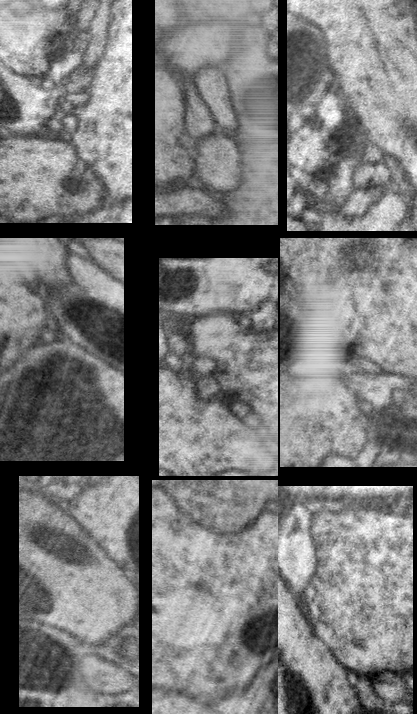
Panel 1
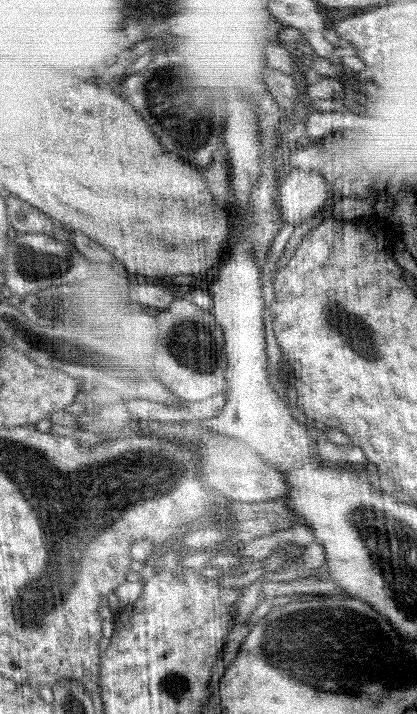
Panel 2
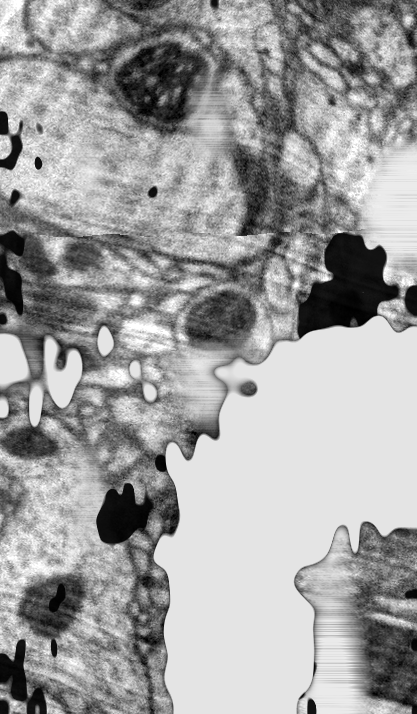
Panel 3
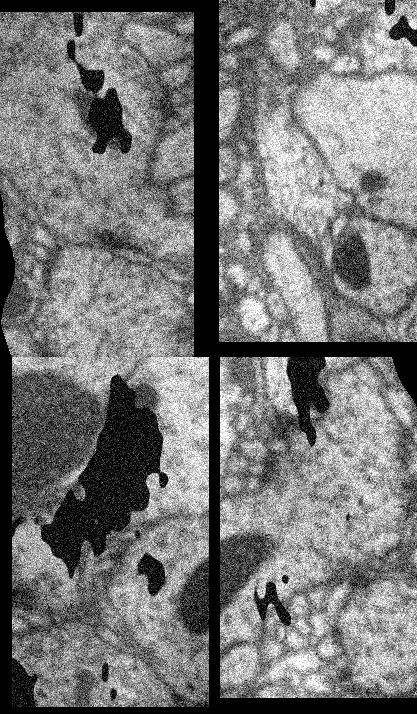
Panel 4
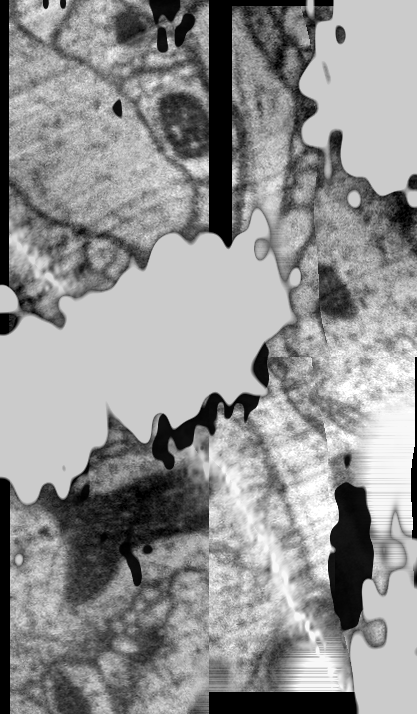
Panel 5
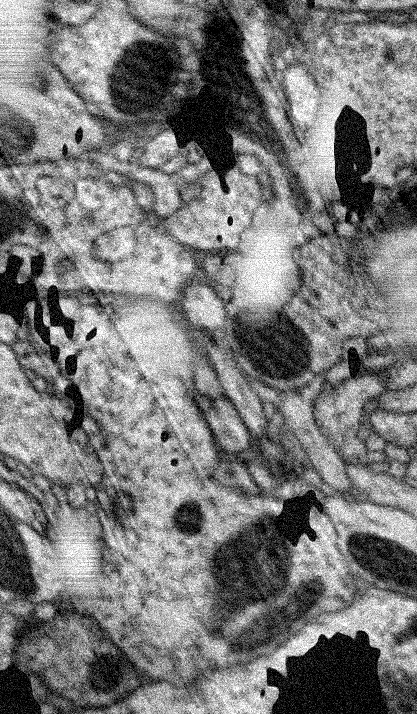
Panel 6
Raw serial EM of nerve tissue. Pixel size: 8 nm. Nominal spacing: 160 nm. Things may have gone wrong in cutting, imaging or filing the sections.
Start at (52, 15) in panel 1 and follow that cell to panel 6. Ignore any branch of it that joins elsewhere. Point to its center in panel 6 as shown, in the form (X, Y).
(23, 504)

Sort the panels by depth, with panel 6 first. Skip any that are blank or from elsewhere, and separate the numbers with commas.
6, 1, 4, 5, 2, 3

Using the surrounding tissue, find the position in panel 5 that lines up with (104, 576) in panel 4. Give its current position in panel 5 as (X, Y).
(280, 490)

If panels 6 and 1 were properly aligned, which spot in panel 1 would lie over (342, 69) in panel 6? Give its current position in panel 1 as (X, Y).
(335, 564)

